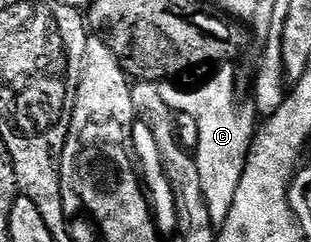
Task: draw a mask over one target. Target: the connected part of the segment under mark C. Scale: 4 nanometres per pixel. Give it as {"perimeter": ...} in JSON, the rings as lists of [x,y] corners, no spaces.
{"perimeter":[[[230,62],[223,63],[213,72],[214,76],[192,90],[178,88],[177,83],[162,82],[157,85],[162,100],[174,114],[180,113],[190,116],[198,123],[198,152],[196,159],[200,172],[200,184],[203,186],[204,202],[207,203],[209,217],[215,226],[220,226],[228,218],[229,212],[232,211],[232,202],[236,202],[236,186],[240,186],[240,178],[244,174],[246,159],[250,153],[250,144],[254,141],[256,131],[256,113],[253,107],[241,108],[237,104],[238,96],[234,93],[234,67]]]}

